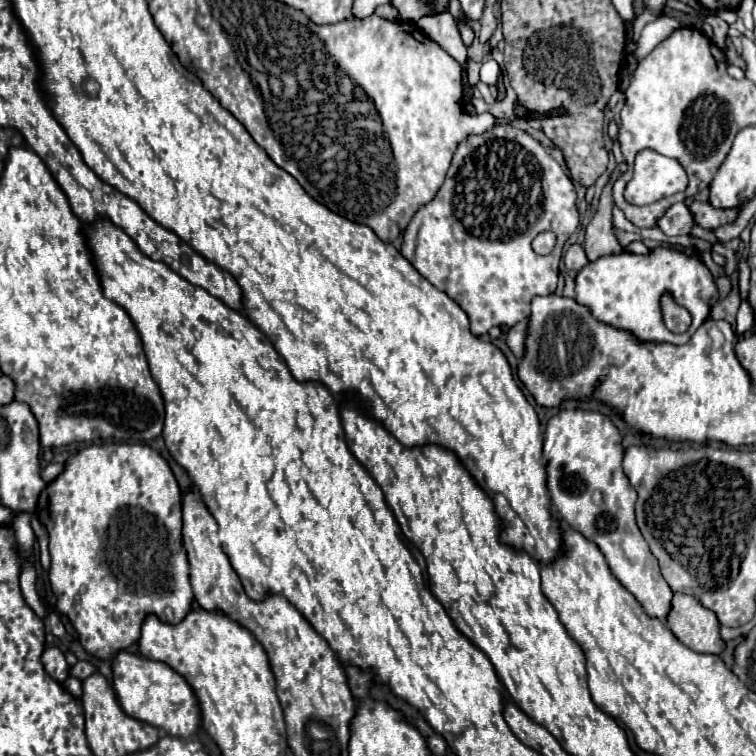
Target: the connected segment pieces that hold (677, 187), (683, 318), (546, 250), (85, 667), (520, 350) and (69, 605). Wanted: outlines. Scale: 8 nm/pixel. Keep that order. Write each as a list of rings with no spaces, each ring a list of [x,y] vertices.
[[[646,150],[636,156],[634,176],[628,182],[624,196],[630,204],[642,206],[668,194],[686,190],[686,184],[688,176],[676,160],[666,158],[654,150]]]
[[[666,293],[661,298],[660,308],[662,308],[662,318],[664,318],[664,324],[670,332],[676,332],[676,334],[682,334],[688,330],[690,326],[690,312],[676,304],[673,297]]]
[[[544,232],[544,234],[536,236],[536,240],[532,242],[532,248],[534,248],[536,254],[542,254],[544,256],[544,254],[550,254],[552,252],[554,244],[556,244],[556,236],[552,232]]]
[[[84,660],[70,668],[70,674],[76,676],[76,678],[80,678],[80,680],[86,680],[86,678],[88,678],[90,674],[94,674],[94,672],[96,672],[96,666],[90,664],[90,662],[84,662]]]
[[[528,318],[522,320],[520,324],[512,326],[510,332],[508,332],[508,346],[510,346],[510,350],[514,352],[514,356],[516,356],[518,360],[522,360],[522,356],[524,356],[524,352],[526,352],[526,346],[524,346],[526,330],[528,330]]]
[[[90,444],[78,454],[74,454],[68,462],[64,472],[48,484],[48,488],[40,494],[36,514],[40,522],[46,526],[48,536],[50,536],[50,582],[52,582],[52,592],[58,598],[58,612],[66,614],[82,638],[82,646],[86,648],[88,654],[94,654],[98,658],[108,658],[118,650],[128,648],[130,644],[138,642],[140,638],[140,624],[144,618],[154,612],[160,620],[168,620],[168,608],[170,608],[170,624],[178,624],[192,608],[192,586],[190,586],[190,568],[188,568],[188,558],[184,552],[182,544],[182,492],[178,488],[178,482],[168,466],[168,462],[150,446],[146,444]]]

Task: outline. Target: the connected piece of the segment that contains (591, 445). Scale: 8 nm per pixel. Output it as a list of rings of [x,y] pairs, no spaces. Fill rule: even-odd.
[[[574,408],[562,410],[548,420],[544,434],[544,462],[548,494],[554,510],[560,514],[562,522],[596,542],[606,556],[612,574],[640,600],[650,616],[664,620],[672,590],[662,578],[658,560],[652,556],[636,526],[636,490],[630,486],[623,471],[623,457],[622,436],[602,412]]]

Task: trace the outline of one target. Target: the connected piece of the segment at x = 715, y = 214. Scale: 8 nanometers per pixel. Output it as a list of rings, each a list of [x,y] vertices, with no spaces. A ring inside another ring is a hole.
[[[692,202],[690,206],[692,218],[700,228],[716,230],[724,224],[730,224],[738,218],[740,208],[716,208],[710,202]]]

